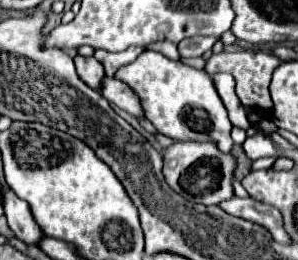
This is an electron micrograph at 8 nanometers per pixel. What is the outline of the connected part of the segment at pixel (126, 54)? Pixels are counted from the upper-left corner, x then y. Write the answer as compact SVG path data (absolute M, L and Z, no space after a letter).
M129 47L129 49L119 51L119 53L109 53L109 51L97 49L97 51L95 51L95 57L101 59L101 63L105 65L105 73L107 73L109 77L115 77L117 69L123 67L123 65L127 65L127 63L131 63L131 61L135 61L141 51L143 51L141 47Z

